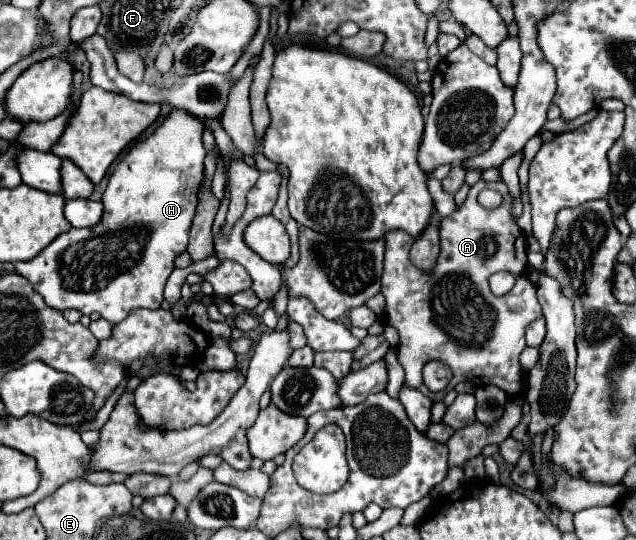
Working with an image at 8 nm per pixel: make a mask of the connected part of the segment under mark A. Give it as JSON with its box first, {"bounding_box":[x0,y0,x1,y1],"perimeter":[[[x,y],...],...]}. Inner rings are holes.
{"bounding_box":[382,182,542,402],"perimeter":[[[476,182],[470,188],[470,194],[466,202],[456,208],[456,212],[450,218],[444,218],[440,224],[440,254],[438,262],[432,270],[424,272],[420,268],[414,268],[414,264],[408,258],[408,252],[414,244],[414,238],[408,232],[392,230],[384,236],[386,240],[386,252],[384,252],[384,272],[382,272],[382,294],[386,298],[386,322],[394,326],[400,334],[398,344],[398,360],[406,370],[406,384],[410,388],[418,388],[422,394],[430,396],[432,402],[440,402],[448,390],[452,390],[458,382],[474,380],[480,386],[494,384],[502,388],[510,398],[518,396],[524,388],[524,370],[520,366],[520,352],[526,348],[524,342],[524,330],[534,316],[542,316],[540,302],[536,298],[536,286],[526,276],[526,238],[518,230],[518,224],[512,216],[512,198],[508,194],[508,188],[504,182]],[[492,188],[502,192],[504,204],[498,210],[486,210],[478,204],[476,196],[480,190]],[[508,270],[516,278],[516,288],[510,290],[506,296],[498,298],[488,288],[488,278],[494,272]],[[440,360],[452,370],[452,380],[446,390],[442,392],[430,392],[422,382],[422,368],[426,362]]]}

